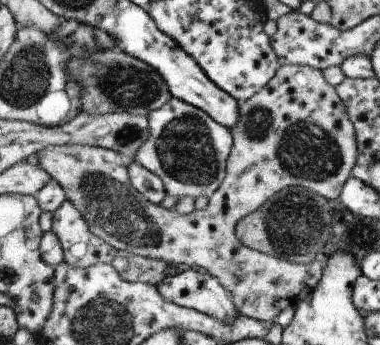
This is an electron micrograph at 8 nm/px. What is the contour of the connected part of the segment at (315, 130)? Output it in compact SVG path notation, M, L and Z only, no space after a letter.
M283 65L277 69L277 74L273 77L273 80L269 82L263 90L260 90L255 96L252 96L247 102L240 105L240 120L237 126L234 126L232 133L234 134L234 147L231 156L228 160L227 176L223 181L223 184L217 189L217 192L210 198L208 207L203 210L194 210L189 214L181 214L177 209L167 209L163 206L153 204L149 199L145 199L144 196L133 186L133 183L129 180L130 172L128 162L125 160L121 153L116 150L108 149L105 147L91 146L91 145L63 145L63 146L50 146L48 149L43 149L37 154L37 164L41 168L45 169L53 179L57 179L66 190L68 200L80 209L80 212L86 216L90 229L93 234L104 239L111 246L114 246L118 251L129 251L136 255L143 255L150 259L159 259L171 264L188 264L189 266L201 266L206 271L209 271L213 276L216 276L232 294L234 298L235 306L237 306L239 312L262 321L274 321L277 318L277 314L284 308L294 308L300 300L305 300L309 296L309 293L319 284L323 277L324 258L319 258L313 262L300 265L299 263L292 263L286 260L281 260L273 255L245 247L237 238L236 226L242 218L249 216L256 210L259 210L274 194L277 194L279 190L289 188L292 186L306 188L320 194L323 198L331 200L331 198L337 198L340 196L340 192L343 183L348 179L350 170L353 168L354 162L357 156L356 138L354 135L354 128L351 121L346 115L344 106L342 105L339 95L336 93L336 87L329 85L321 75L321 70L307 66L307 65Z

